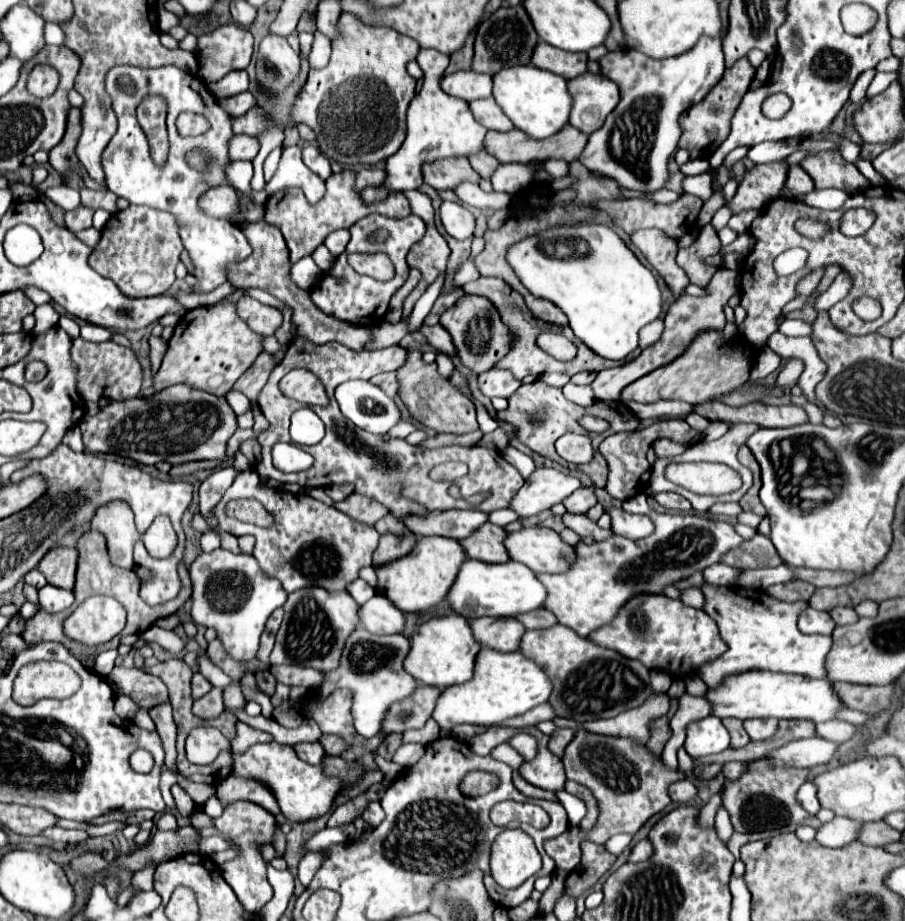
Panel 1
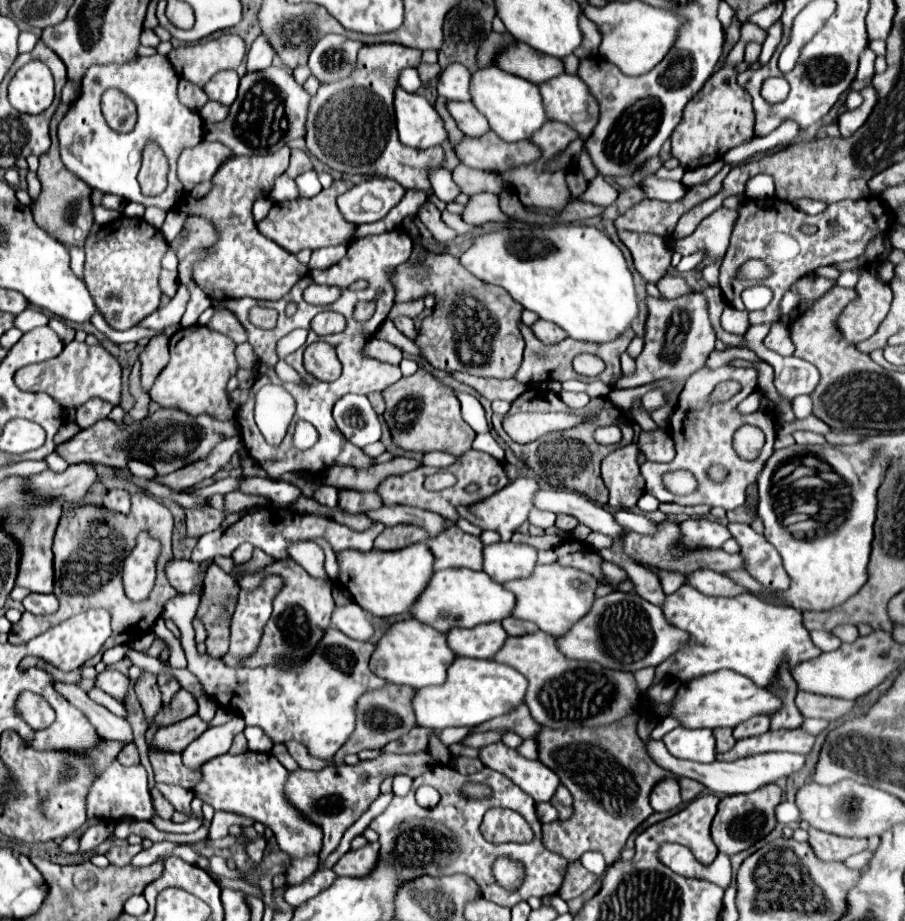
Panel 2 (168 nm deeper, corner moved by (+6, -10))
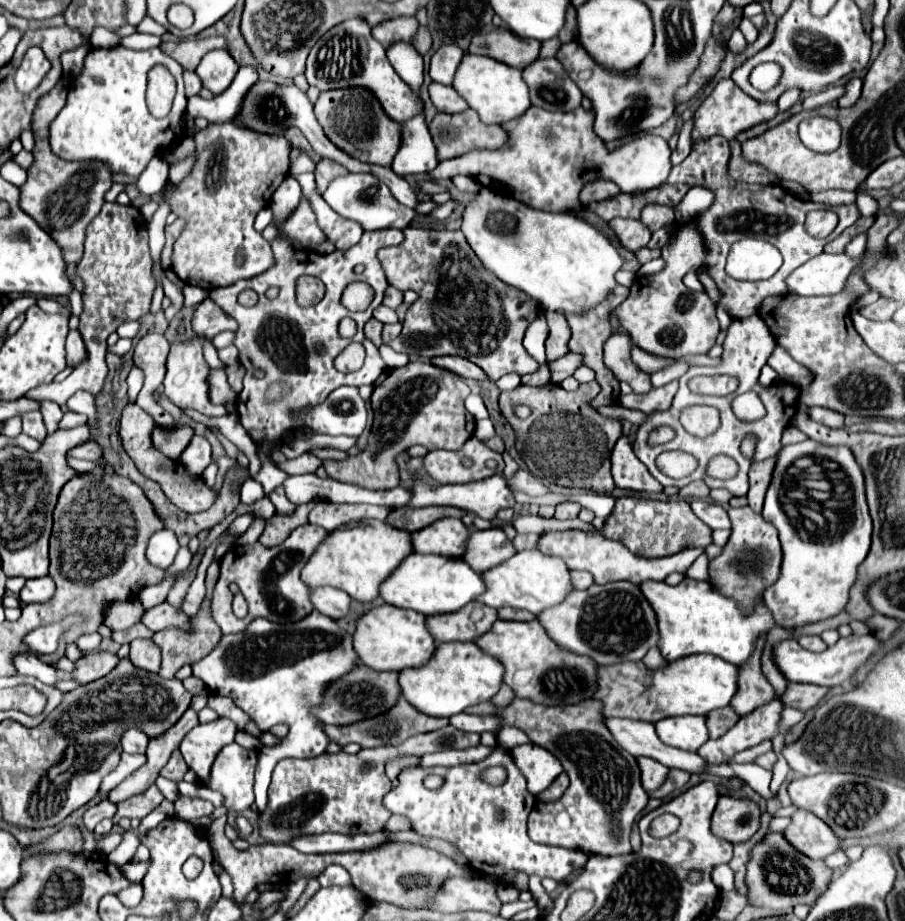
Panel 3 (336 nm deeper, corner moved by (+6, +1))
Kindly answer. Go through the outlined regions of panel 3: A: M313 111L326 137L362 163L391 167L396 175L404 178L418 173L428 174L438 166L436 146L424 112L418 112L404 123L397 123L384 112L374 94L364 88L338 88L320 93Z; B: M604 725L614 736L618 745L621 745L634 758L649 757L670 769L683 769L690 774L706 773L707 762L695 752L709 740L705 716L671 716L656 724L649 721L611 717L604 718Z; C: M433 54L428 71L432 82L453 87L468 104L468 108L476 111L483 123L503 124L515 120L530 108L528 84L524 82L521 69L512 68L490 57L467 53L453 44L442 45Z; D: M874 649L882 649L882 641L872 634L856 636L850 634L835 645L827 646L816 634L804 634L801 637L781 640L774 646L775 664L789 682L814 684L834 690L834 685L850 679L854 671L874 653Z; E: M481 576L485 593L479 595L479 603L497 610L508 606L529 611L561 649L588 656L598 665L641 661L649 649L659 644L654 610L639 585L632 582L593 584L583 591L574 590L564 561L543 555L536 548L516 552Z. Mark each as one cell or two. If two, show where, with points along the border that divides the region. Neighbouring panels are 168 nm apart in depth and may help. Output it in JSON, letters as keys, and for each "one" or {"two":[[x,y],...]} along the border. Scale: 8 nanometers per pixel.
{"A":{"two":[[401,123],[400,142],[391,160],[391,166]]},"B":{"two":[[655,724],[655,733],[666,744],[694,752]]},"C":{"two":[[465,52],[455,70],[451,85]]},"D":{"two":[[797,638],[797,642],[803,648],[814,652],[819,652],[827,647]]},"E":{"two":[[573,589],[558,604],[546,608],[535,616]]}}

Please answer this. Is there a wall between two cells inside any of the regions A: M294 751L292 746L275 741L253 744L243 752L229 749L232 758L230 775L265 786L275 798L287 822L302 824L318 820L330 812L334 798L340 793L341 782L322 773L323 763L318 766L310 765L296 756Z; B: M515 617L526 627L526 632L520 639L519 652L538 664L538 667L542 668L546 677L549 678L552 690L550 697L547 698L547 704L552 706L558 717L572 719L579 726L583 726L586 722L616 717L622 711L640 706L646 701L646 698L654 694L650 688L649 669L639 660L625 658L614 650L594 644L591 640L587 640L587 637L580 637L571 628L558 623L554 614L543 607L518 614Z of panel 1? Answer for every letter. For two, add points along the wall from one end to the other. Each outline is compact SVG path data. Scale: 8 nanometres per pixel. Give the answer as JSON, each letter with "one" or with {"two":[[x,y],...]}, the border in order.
{"A":"one","B":{"two":[[557,623],[549,627],[526,630]]}}

